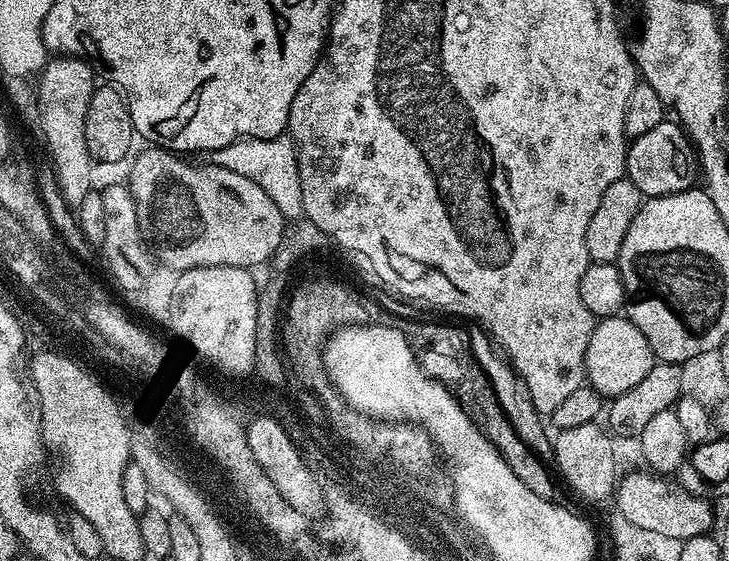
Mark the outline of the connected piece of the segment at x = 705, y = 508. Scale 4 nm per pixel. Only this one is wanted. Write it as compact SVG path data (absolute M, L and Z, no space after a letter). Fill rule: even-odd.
M647 471L628 472L619 477L614 501L621 517L635 526L648 528L657 537L665 536L668 540L683 542L702 536L713 531L712 529L712 508L709 501L701 497L692 497L686 492L681 492L676 486L668 484L652 484L648 488Z

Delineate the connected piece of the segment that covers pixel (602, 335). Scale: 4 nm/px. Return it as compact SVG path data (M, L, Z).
M627 315L605 316L593 327L590 334L590 346L586 346L584 370L587 383L591 384L594 390L598 390L601 396L615 398L626 394L626 390L638 386L638 382L642 382L642 378L650 374L653 363L652 347L650 342L646 342L646 334L642 334L642 330L638 330L638 326L634 326L634 322L628 319Z

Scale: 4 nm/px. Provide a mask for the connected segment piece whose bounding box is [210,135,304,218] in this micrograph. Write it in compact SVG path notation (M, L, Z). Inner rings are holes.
M287 135L275 136L269 140L236 140L230 146L215 149L210 156L211 163L222 166L226 170L234 170L234 174L242 174L242 178L250 178L250 182L258 182L270 198L274 198L274 206L282 210L285 218L304 216L302 206L302 182L298 174L298 158L296 145Z

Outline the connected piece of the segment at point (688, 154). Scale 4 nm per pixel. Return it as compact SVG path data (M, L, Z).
M665 118L661 124L654 126L654 130L635 137L626 148L626 176L634 182L634 186L638 186L640 195L644 198L678 194L693 187L695 180L692 179L698 176L698 164L694 159L694 145L689 140L687 132L675 119Z

